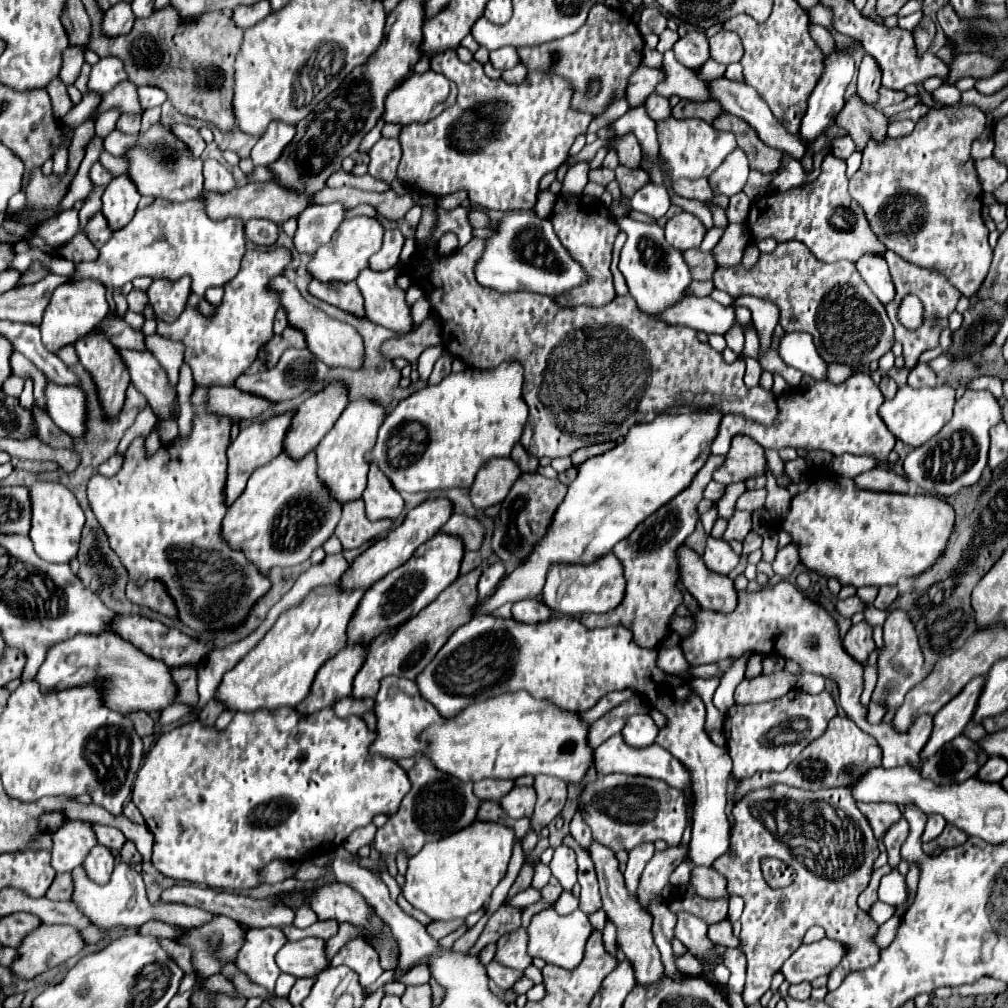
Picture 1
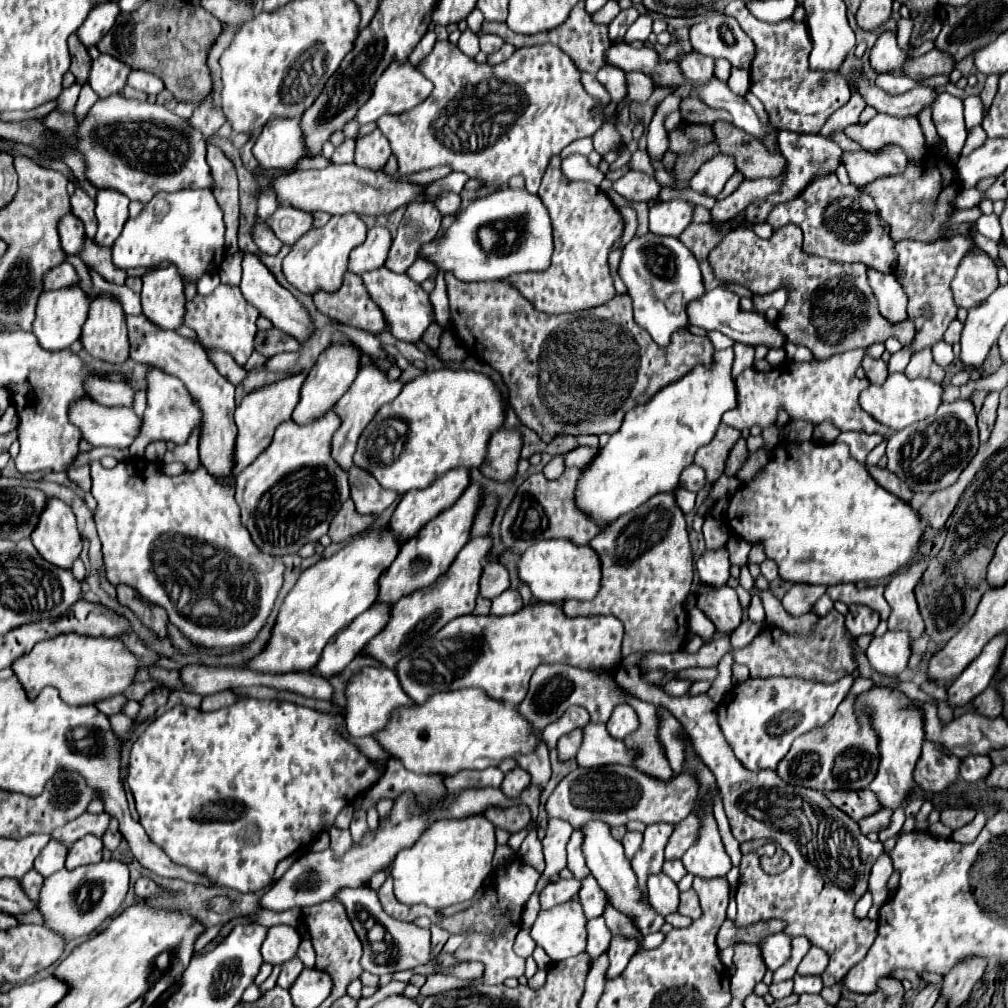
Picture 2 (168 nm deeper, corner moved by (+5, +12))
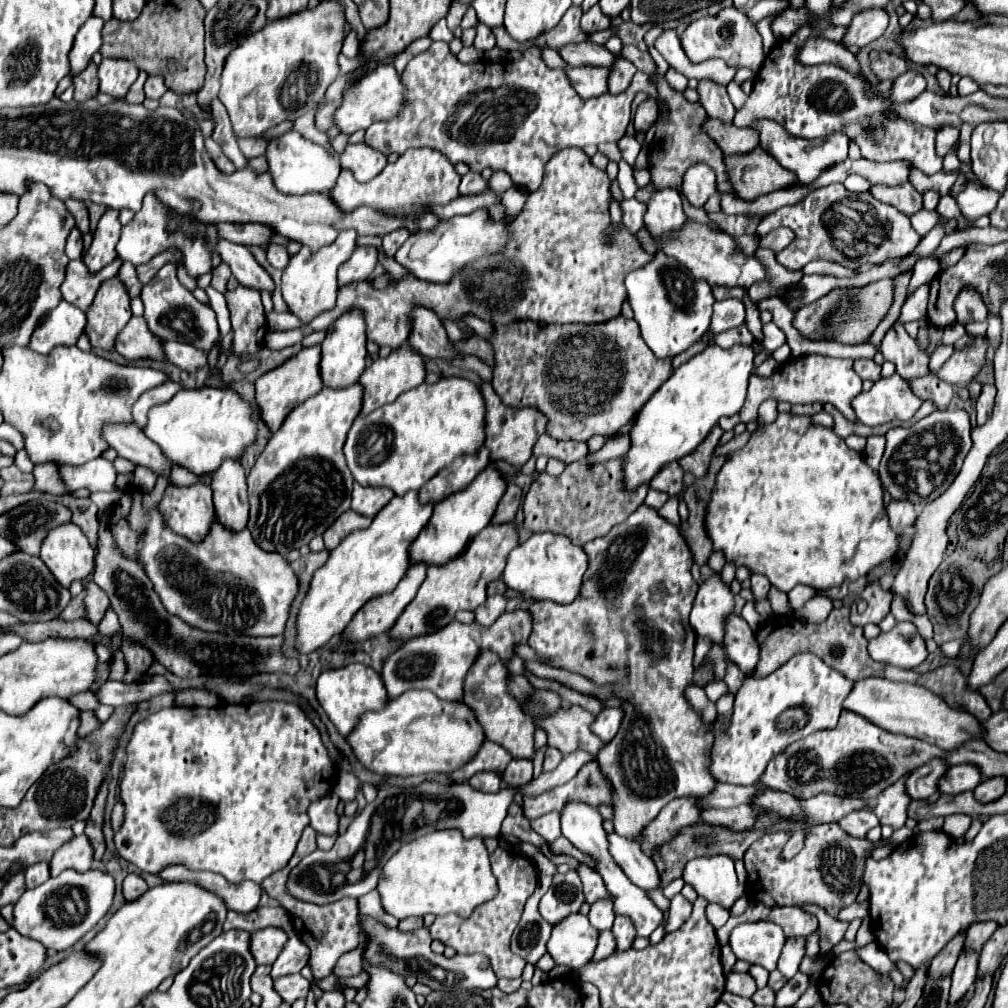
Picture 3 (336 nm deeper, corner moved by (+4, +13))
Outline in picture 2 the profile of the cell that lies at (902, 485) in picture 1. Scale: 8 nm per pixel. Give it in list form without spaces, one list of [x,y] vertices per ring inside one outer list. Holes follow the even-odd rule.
[[[869,467],[869,473],[871,473],[871,477],[873,477],[883,489],[887,489],[889,493],[901,497],[901,501],[911,503],[913,493],[911,493],[911,489],[909,489],[897,475],[889,473],[887,469],[879,469],[879,467]]]

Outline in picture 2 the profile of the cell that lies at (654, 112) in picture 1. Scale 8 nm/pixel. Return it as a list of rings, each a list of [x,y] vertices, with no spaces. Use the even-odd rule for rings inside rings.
[[[627,73],[627,99],[629,101],[647,101],[653,91],[653,81],[645,77],[645,73]]]

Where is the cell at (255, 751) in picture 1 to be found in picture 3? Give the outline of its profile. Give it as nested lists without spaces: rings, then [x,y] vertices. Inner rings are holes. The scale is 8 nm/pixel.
[[[276,700],[222,704],[216,708],[184,708],[184,706],[164,708],[136,724],[126,752],[128,752],[128,758],[126,758],[124,776],[120,782],[120,798],[126,804],[126,820],[124,820],[124,826],[116,832],[114,840],[116,840],[116,848],[122,858],[126,858],[128,862],[136,864],[140,870],[150,872],[150,874],[156,874],[168,864],[184,864],[190,870],[218,872],[230,882],[242,882],[242,880],[262,882],[264,878],[282,870],[288,864],[304,828],[310,824],[308,806],[328,796],[338,778],[338,768],[330,760],[328,750],[322,742],[322,736],[318,728],[310,722],[306,712],[298,708],[296,704],[276,702]]]

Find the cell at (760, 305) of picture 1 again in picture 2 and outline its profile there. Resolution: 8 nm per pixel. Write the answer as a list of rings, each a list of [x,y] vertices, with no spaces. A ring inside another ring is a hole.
[[[781,287],[781,289],[777,289],[777,291],[769,293],[769,295],[763,295],[763,297],[761,295],[753,295],[753,303],[761,305],[759,311],[765,311],[763,305],[785,305],[787,297],[789,297],[789,289]]]

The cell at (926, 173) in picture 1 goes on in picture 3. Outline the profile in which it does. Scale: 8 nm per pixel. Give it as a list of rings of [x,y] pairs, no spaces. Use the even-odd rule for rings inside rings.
[[[964,286],[956,300],[954,300],[954,310],[958,314],[958,322],[960,324],[966,324],[966,322],[972,322],[972,320],[980,320],[984,322],[986,316],[988,316],[988,310],[986,310],[986,302],[982,298],[982,294],[972,288],[972,286]]]

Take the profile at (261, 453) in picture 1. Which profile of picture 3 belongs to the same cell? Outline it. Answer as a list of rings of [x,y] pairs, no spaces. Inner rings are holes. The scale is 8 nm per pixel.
[[[310,346],[298,352],[296,356],[292,356],[282,366],[266,372],[256,380],[256,404],[260,408],[260,418],[270,428],[272,434],[278,432],[278,428],[282,426],[282,420],[288,416],[288,412],[294,406],[302,404],[304,400],[308,400],[310,396],[318,394],[324,388],[320,380],[318,364],[320,364],[320,346]]]

